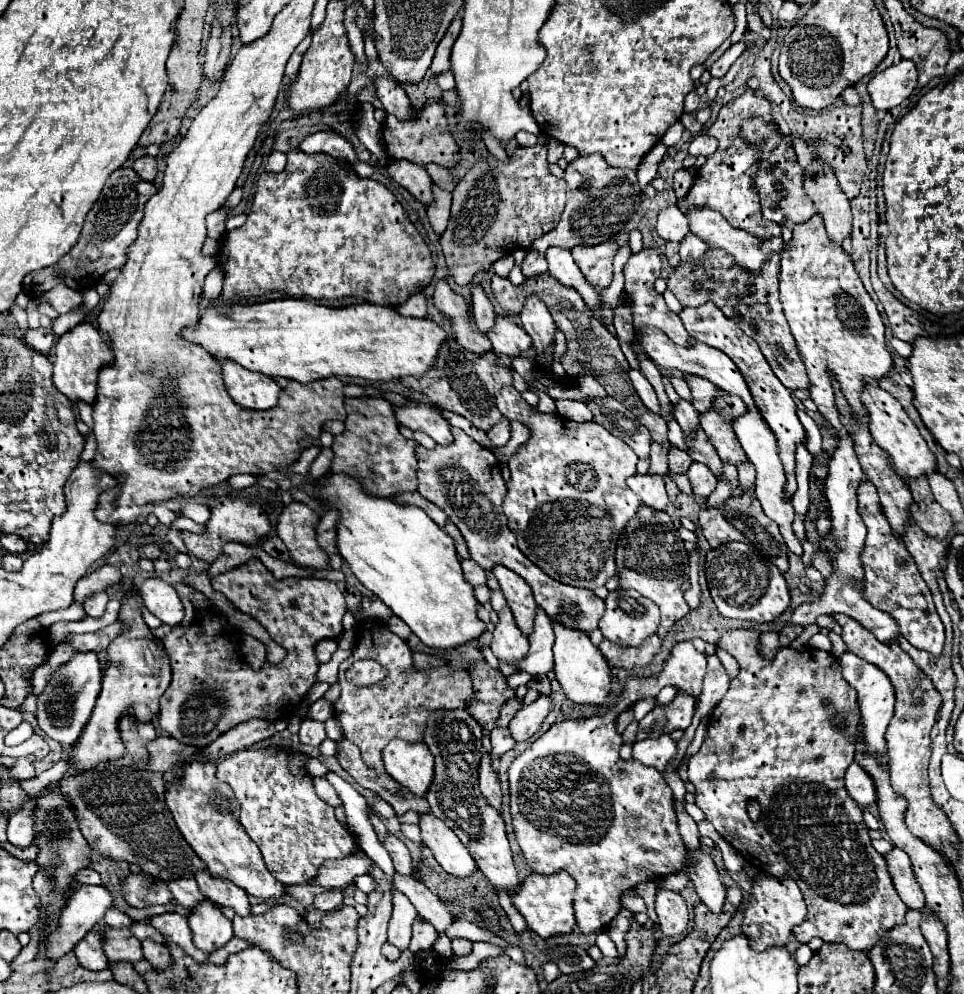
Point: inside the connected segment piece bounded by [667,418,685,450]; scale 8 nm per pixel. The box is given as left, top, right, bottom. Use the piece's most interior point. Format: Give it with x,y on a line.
675,433

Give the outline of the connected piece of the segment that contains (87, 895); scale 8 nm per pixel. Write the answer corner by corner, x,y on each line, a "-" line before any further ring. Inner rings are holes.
79,886
77,890
73,890
69,900
65,902
65,908
61,910
57,930
49,936
49,940
45,944
45,958
49,958
51,962
57,962
61,956
71,952
77,946
77,942
89,930
93,930
97,922
103,920
103,916
109,908
113,908
113,896
105,886

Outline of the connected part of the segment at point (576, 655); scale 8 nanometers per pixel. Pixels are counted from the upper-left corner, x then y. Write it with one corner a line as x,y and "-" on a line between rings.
553,620
553,630
555,630
555,646
553,646
553,656
555,656
555,676
565,692
565,696
577,704
603,704
609,688
611,688
611,678
609,678
609,664
605,656
591,644
589,636
581,630
569,628
557,620

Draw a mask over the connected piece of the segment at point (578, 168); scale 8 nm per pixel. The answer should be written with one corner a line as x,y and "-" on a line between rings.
601,154
579,156
569,162
565,168
565,182
567,202
557,228
553,232
547,232
545,236
539,236
529,250
545,252
549,246
575,248
577,244
603,244
625,228
631,214
635,212
635,204
641,198
641,188
637,184
635,170
607,166

